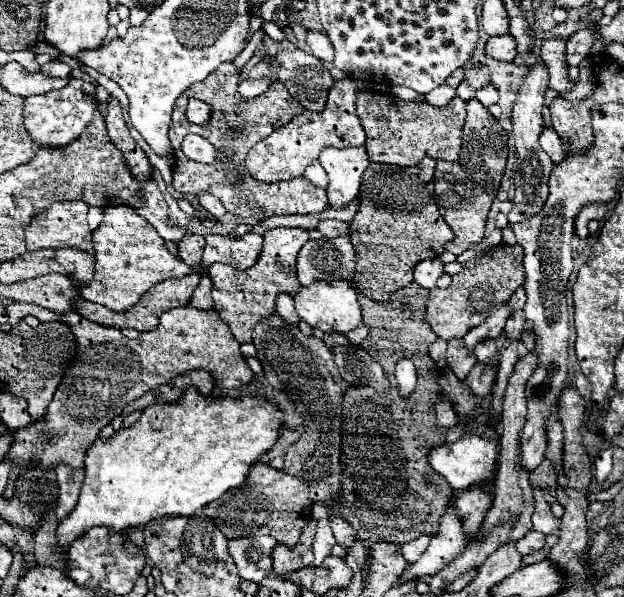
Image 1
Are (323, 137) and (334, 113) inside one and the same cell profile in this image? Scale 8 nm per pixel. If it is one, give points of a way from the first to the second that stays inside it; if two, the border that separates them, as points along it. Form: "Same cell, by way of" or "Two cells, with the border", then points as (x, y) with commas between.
Same cell, by way of (326, 125)

